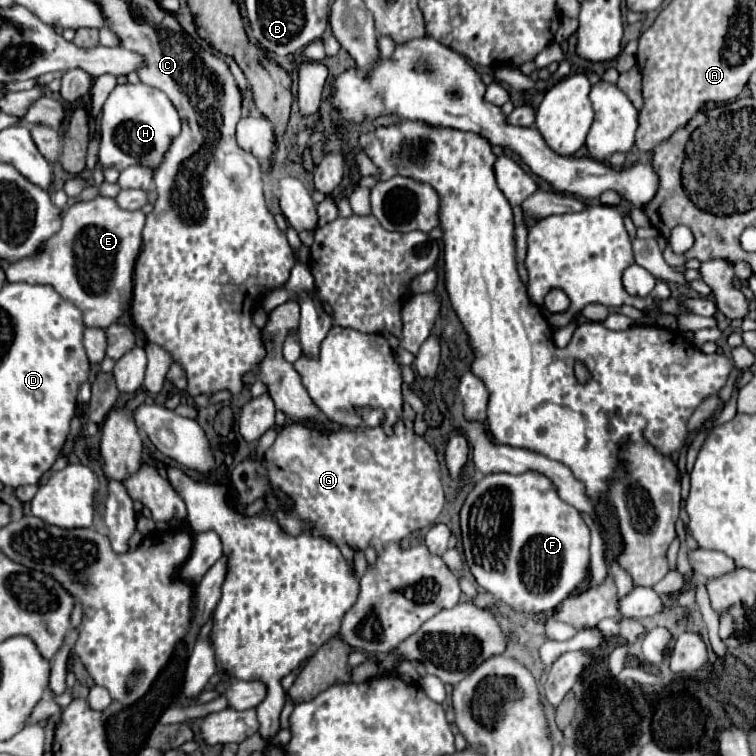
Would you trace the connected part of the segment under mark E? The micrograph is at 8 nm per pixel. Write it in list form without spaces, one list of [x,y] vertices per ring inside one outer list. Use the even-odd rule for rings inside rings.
[[[95,197],[91,201],[81,201],[71,205],[63,213],[63,227],[55,233],[41,253],[29,257],[27,261],[19,261],[19,265],[9,265],[5,271],[7,281],[27,281],[27,283],[43,283],[51,285],[61,297],[71,301],[75,307],[83,311],[87,327],[107,329],[113,325],[125,309],[129,309],[133,299],[133,267],[137,255],[141,251],[141,231],[145,227],[145,213],[143,211],[127,211],[121,209],[115,199],[109,197]]]

